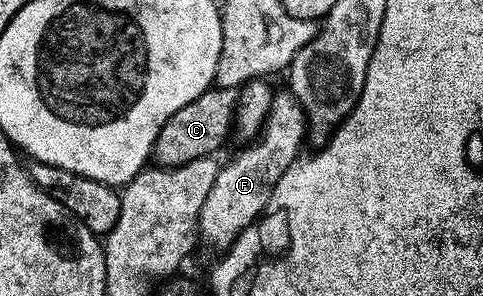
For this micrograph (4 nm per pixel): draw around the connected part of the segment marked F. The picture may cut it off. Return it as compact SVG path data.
M277 92L270 103L269 113L265 117L264 125L260 128L259 136L251 143L243 146L241 153L233 161L221 164L218 175L210 187L210 195L206 195L206 203L202 203L200 212L200 224L198 226L198 237L212 249L227 251L238 239L238 235L247 225L255 225L257 217L263 213L264 208L269 205L268 200L282 175L290 163L294 163L296 158L301 156L300 144L306 141L306 122L302 107L297 103L291 92Z

